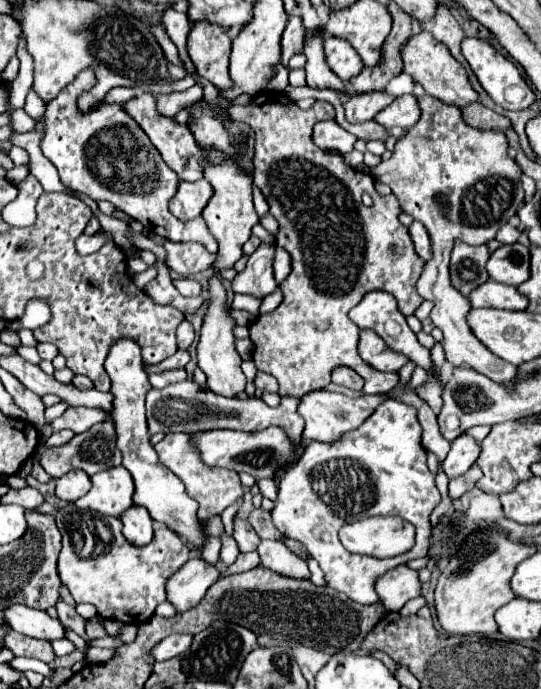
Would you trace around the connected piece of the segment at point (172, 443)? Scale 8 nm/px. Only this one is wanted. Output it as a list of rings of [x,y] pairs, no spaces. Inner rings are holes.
[[[168,433],[160,443],[154,445],[158,457],[166,467],[170,467],[186,485],[186,491],[192,499],[198,501],[198,519],[204,521],[212,515],[222,513],[230,503],[234,503],[238,497],[242,497],[242,483],[238,473],[228,469],[216,469],[202,463],[202,457],[198,457],[198,449],[192,445],[190,435],[186,433]]]

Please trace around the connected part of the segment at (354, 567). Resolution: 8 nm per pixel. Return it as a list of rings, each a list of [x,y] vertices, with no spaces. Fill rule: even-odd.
[[[386,399],[358,429],[350,431],[346,439],[308,445],[302,459],[280,479],[280,493],[270,515],[280,535],[302,543],[320,563],[328,587],[346,593],[356,603],[370,605],[378,601],[374,583],[380,575],[410,559],[426,557],[430,545],[430,515],[438,503],[440,491],[426,465],[422,427],[416,411],[410,405]],[[382,513],[404,513],[398,517],[416,527],[416,545],[408,553],[376,559],[350,553],[342,547],[338,539],[342,525]]]

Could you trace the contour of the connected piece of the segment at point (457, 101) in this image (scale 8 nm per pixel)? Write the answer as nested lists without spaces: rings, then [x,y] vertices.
[[[420,31],[418,35],[412,35],[406,41],[406,47],[402,47],[402,61],[404,61],[404,71],[408,75],[414,77],[414,81],[418,81],[426,93],[430,93],[432,97],[456,105],[456,107],[464,107],[468,103],[472,103],[474,99],[478,99],[476,91],[472,89],[468,75],[464,71],[464,67],[450,55],[448,47],[440,41],[436,41],[428,31]]]

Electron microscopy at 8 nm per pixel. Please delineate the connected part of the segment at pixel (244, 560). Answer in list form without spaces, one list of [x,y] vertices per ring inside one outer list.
[[[258,551],[240,553],[238,559],[236,559],[236,563],[230,565],[230,567],[226,569],[226,573],[228,573],[228,575],[232,575],[232,573],[242,573],[242,571],[252,569],[252,567],[258,567],[258,565],[260,565],[260,555],[258,555]]]

